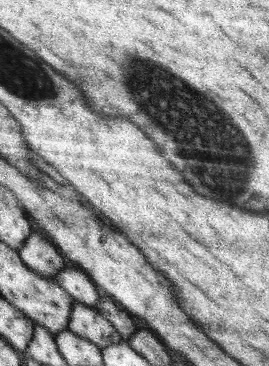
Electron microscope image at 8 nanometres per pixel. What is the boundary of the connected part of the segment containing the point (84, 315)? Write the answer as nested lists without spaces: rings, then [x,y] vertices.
[[[75,301],[74,309],[71,310],[71,321],[67,329],[91,340],[101,349],[122,341],[114,325],[108,319],[104,319],[96,307],[88,307],[78,301]]]

